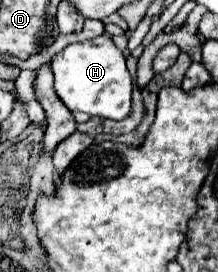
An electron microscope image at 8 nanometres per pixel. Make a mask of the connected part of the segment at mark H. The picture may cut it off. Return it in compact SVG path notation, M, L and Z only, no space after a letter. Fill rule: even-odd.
M108 34L88 42L66 46L50 62L54 72L54 88L60 100L74 112L86 112L108 120L122 120L132 110L132 78L126 68L124 54L116 48Z

